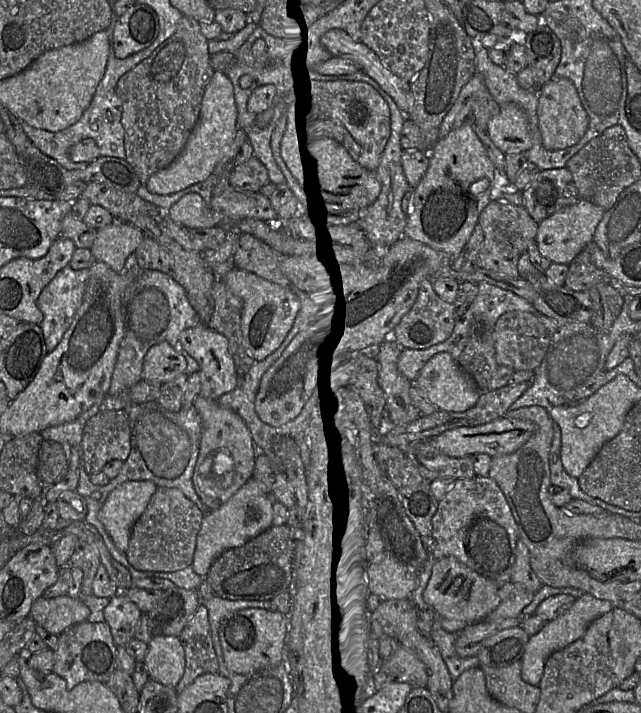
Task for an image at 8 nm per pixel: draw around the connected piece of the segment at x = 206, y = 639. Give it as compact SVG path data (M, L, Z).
M199 605L183 628L179 639L185 653L185 670L175 688L177 693L181 693L198 676L219 671L210 633L209 614L205 605Z

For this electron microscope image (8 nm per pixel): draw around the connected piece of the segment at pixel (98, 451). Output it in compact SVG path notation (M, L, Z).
M100 410L85 424L81 442L81 464L91 475L102 471L111 460L125 461L131 450L127 412Z

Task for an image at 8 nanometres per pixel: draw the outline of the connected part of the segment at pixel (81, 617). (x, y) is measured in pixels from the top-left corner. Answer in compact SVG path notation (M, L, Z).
M68 594L55 598L37 598L30 610L30 617L36 625L49 633L59 636L67 628L87 621L90 609L80 598Z

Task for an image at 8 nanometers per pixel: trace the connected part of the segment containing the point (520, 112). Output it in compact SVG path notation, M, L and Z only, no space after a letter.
M509 102L488 122L487 133L494 145L504 154L525 153L531 148L529 121L525 110Z

